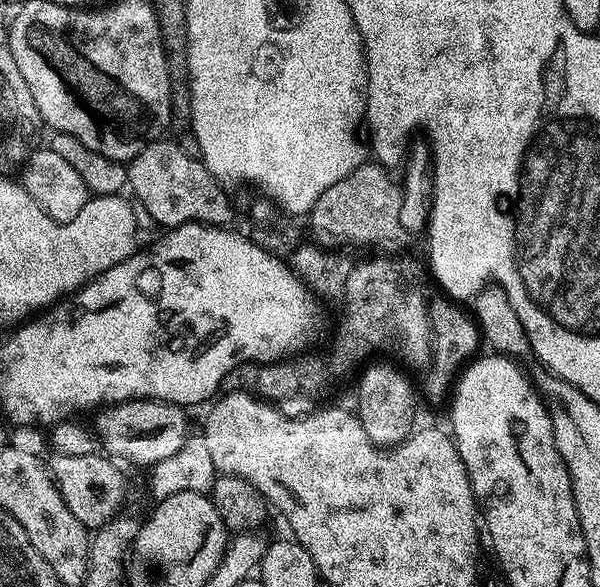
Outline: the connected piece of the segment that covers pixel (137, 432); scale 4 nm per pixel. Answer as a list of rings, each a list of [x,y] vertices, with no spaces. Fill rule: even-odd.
[[[133,398],[131,402],[118,402],[115,406],[101,409],[98,414],[100,417],[98,433],[103,449],[113,459],[129,458],[130,461],[137,462],[145,468],[167,463],[170,456],[177,454],[190,441],[188,418],[184,414],[187,414],[185,407],[175,406],[173,402],[154,402],[150,398]]]

